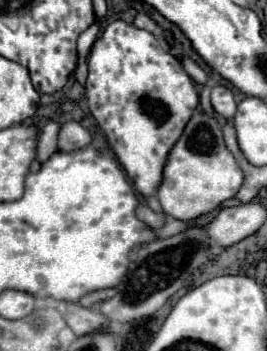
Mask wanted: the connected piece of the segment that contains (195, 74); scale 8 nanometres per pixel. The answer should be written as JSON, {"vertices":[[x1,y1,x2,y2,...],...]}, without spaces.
{"vertices":[[181,54,181,64,183,64,183,68,185,68,185,72,197,82,197,84,205,84,207,82,207,74,189,58,189,56,185,56,185,54]]}

